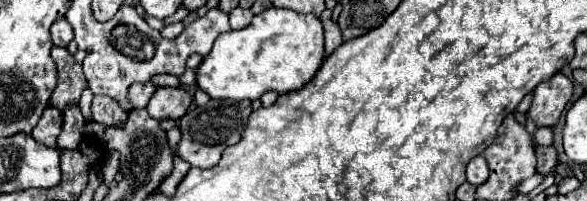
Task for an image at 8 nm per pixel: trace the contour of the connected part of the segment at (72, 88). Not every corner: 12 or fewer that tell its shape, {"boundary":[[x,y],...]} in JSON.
{"boundary":[[54,46],[58,84],[50,102],[58,110],[80,100],[82,66],[66,48]]}

